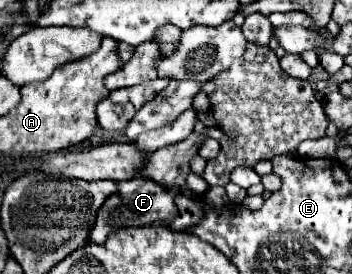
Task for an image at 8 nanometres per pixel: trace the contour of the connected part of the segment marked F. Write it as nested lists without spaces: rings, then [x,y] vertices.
[[[135,177],[135,181],[121,181],[119,185],[119,193],[113,193],[105,203],[103,209],[99,209],[99,219],[95,221],[95,231],[91,233],[91,241],[89,243],[103,243],[107,239],[107,235],[119,227],[127,227],[127,225],[149,225],[149,223],[157,223],[157,221],[173,221],[177,217],[177,205],[175,205],[175,197],[181,195],[179,187],[171,185],[161,185],[155,183],[151,179],[145,177]]]

